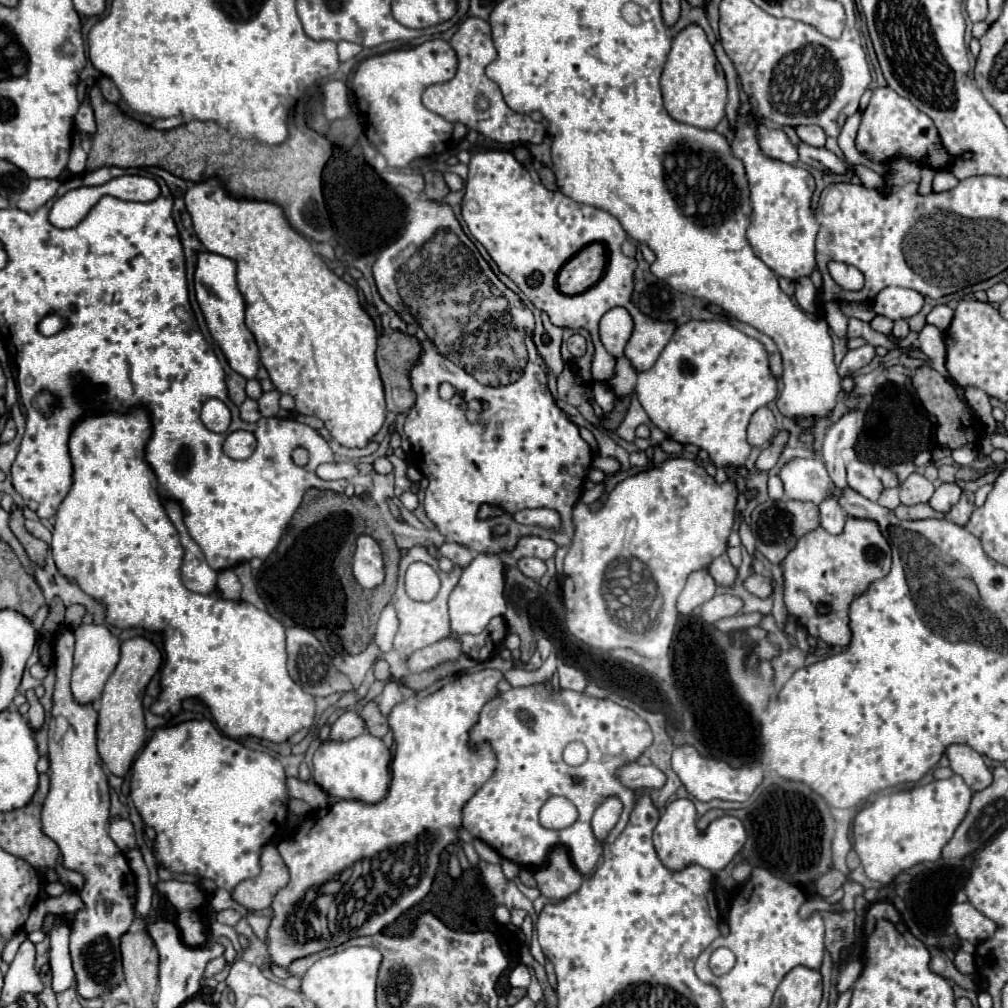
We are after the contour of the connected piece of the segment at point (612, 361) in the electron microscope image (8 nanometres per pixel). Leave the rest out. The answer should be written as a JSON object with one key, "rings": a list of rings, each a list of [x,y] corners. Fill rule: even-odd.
{"rings":[[[483,151],[483,153],[475,153],[471,157],[469,177],[467,177],[467,183],[465,183],[465,197],[463,197],[461,209],[463,209],[463,219],[469,225],[469,231],[473,233],[473,237],[479,243],[485,245],[485,249],[489,251],[493,261],[499,265],[501,273],[505,273],[511,281],[515,281],[517,287],[527,295],[527,299],[537,309],[541,309],[549,315],[553,325],[557,325],[557,327],[583,327],[591,333],[591,339],[593,339],[593,345],[595,345],[595,357],[593,357],[593,367],[591,367],[593,381],[609,383],[615,375],[617,357],[607,353],[605,347],[599,341],[599,319],[605,315],[605,311],[609,311],[615,305],[621,305],[621,307],[629,309],[629,313],[633,315],[633,321],[635,321],[633,335],[631,335],[631,339],[625,347],[625,357],[631,361],[631,365],[637,373],[643,373],[643,371],[653,367],[659,353],[663,351],[663,347],[673,337],[677,325],[675,325],[675,321],[659,321],[651,315],[643,315],[639,311],[639,307],[635,307],[635,303],[631,299],[631,293],[633,293],[633,285],[635,285],[633,283],[633,273],[635,273],[637,261],[633,257],[627,257],[627,255],[621,253],[621,243],[625,241],[627,233],[623,231],[617,217],[613,217],[611,213],[603,211],[603,209],[577,203],[577,201],[569,199],[567,195],[563,195],[561,191],[549,191],[541,183],[531,181],[529,173],[521,167],[521,163],[515,161],[515,157],[509,151]],[[595,241],[597,243],[607,243],[608,260],[603,279],[597,285],[593,285],[591,289],[587,289],[585,293],[563,295],[557,289],[559,267],[563,267],[565,261],[569,257],[573,257],[577,251],[581,251],[585,245],[595,243]]]}

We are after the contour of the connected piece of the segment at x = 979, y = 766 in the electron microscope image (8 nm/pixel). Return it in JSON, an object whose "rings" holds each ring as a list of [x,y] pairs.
{"rings":[[[951,745],[945,753],[949,757],[951,769],[963,777],[963,781],[973,793],[991,785],[993,773],[989,771],[989,767],[977,751],[973,751],[967,745]]]}

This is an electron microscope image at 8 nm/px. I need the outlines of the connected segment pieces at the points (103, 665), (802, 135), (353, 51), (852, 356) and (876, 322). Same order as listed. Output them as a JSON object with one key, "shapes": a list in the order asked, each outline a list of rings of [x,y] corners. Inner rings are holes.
{"shapes":[[[[79,625],[75,631],[75,665],[73,665],[73,679],[71,679],[71,691],[77,703],[93,703],[99,699],[101,689],[115,669],[121,653],[121,641],[117,635],[113,635],[105,625]]],[[[799,125],[795,127],[799,139],[807,145],[813,145],[813,147],[823,147],[825,145],[825,133],[821,127],[817,125]]],[[[339,41],[337,43],[337,51],[339,51],[341,61],[347,61],[347,59],[355,57],[361,49],[363,49],[363,45],[359,45],[359,43],[351,43],[351,41]]],[[[863,345],[863,347],[859,347],[859,349],[849,351],[849,353],[843,357],[841,365],[839,365],[839,375],[841,375],[841,379],[845,379],[845,377],[851,375],[853,371],[865,367],[873,357],[875,357],[875,349],[873,349],[871,345]]],[[[876,315],[875,318],[870,322],[870,326],[877,332],[890,335],[894,326],[894,321],[884,316]]]]}

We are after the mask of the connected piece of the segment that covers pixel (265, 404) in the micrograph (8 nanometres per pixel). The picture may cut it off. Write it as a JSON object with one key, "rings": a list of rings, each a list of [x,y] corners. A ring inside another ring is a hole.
{"rings":[[[277,389],[273,391],[267,391],[259,397],[259,411],[263,417],[275,417],[277,411],[279,411],[279,399],[281,399],[281,393]]]}

